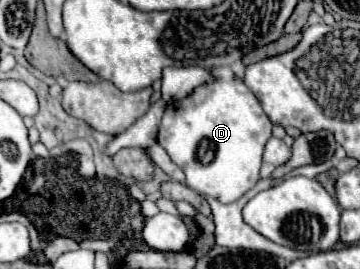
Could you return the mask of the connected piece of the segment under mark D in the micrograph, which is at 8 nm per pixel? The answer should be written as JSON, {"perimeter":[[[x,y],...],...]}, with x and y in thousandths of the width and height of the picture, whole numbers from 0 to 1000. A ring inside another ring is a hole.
{"perimeter":[[[636,245],[575,260],[592,283],[586,305],[547,320],[525,357],[458,394],[436,528],[503,617],[525,699],[636,758],[714,684],[731,550],[753,513],[758,461],[708,349]]]}

